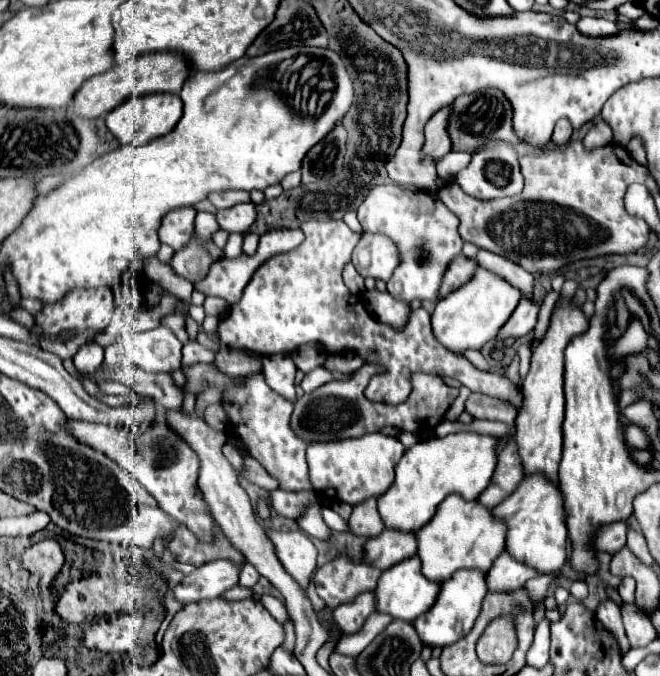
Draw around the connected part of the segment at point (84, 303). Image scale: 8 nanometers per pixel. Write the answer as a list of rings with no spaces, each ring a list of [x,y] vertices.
[[[102,287],[102,289],[88,289],[88,291],[70,291],[64,299],[60,299],[60,303],[44,305],[42,313],[36,315],[38,329],[32,333],[56,335],[64,329],[78,329],[80,335],[68,343],[50,343],[50,341],[42,343],[42,347],[50,349],[52,353],[76,353],[80,345],[84,345],[94,333],[98,333],[102,327],[106,327],[110,323],[112,313],[114,313],[114,297],[112,297],[110,289]]]

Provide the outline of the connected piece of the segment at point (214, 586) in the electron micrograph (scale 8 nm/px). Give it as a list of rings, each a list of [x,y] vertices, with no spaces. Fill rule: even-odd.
[[[218,559],[194,569],[174,587],[174,599],[182,605],[196,603],[202,599],[220,597],[224,591],[238,583],[240,567],[228,559]]]

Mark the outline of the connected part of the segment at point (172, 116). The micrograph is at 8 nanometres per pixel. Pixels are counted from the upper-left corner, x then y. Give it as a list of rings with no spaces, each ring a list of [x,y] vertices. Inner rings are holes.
[[[152,93],[152,95],[138,95],[124,101],[120,107],[106,115],[106,127],[112,135],[126,145],[144,145],[150,139],[166,135],[178,123],[182,115],[182,99],[174,93]]]

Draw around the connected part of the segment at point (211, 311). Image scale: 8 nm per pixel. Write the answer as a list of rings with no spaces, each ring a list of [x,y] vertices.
[[[206,297],[204,311],[206,311],[206,315],[214,315],[214,317],[220,319],[228,311],[228,303],[224,299],[220,299],[220,297]]]

